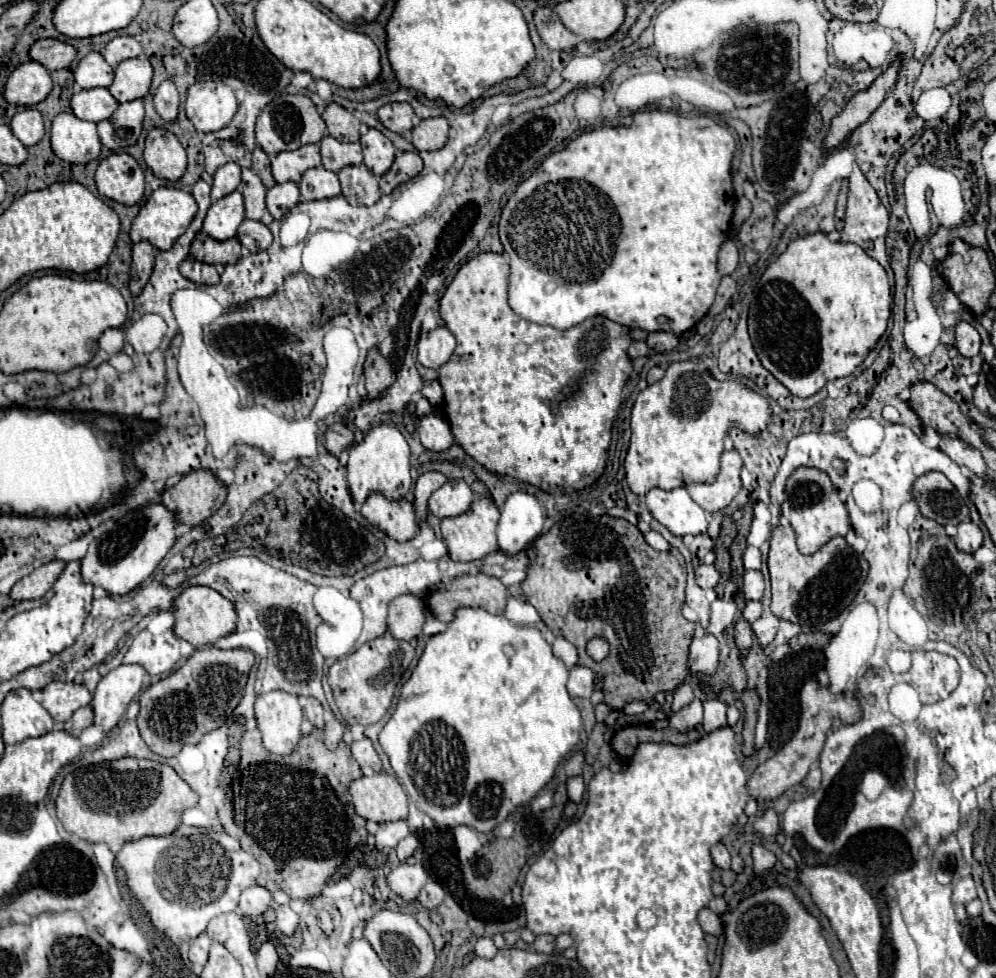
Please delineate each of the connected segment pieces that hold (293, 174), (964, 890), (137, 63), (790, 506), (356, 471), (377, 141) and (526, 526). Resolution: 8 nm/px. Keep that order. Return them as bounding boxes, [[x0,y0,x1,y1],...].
[[270,144,322,182],[952,876,976,904],[108,54,152,102],[782,468,850,554],[348,426,410,504],[360,128,394,176],[498,492,544,556]]

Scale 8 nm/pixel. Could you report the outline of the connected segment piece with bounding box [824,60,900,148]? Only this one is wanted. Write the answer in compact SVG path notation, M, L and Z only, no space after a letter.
M896 60L882 76L878 76L872 86L864 92L858 92L850 102L848 106L844 108L844 112L840 116L836 116L832 120L832 126L830 126L830 132L824 140L824 146L826 148L832 148L832 146L838 146L854 128L858 128L862 122L868 120L868 116L880 106L880 102L884 100L886 92L896 84L896 76L898 76L898 70L900 70L900 62Z

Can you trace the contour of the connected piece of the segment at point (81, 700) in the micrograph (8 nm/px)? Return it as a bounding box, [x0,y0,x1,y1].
[42,682,92,724]

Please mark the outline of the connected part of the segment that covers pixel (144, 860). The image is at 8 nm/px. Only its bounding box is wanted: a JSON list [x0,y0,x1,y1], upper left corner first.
[116,826,260,942]

